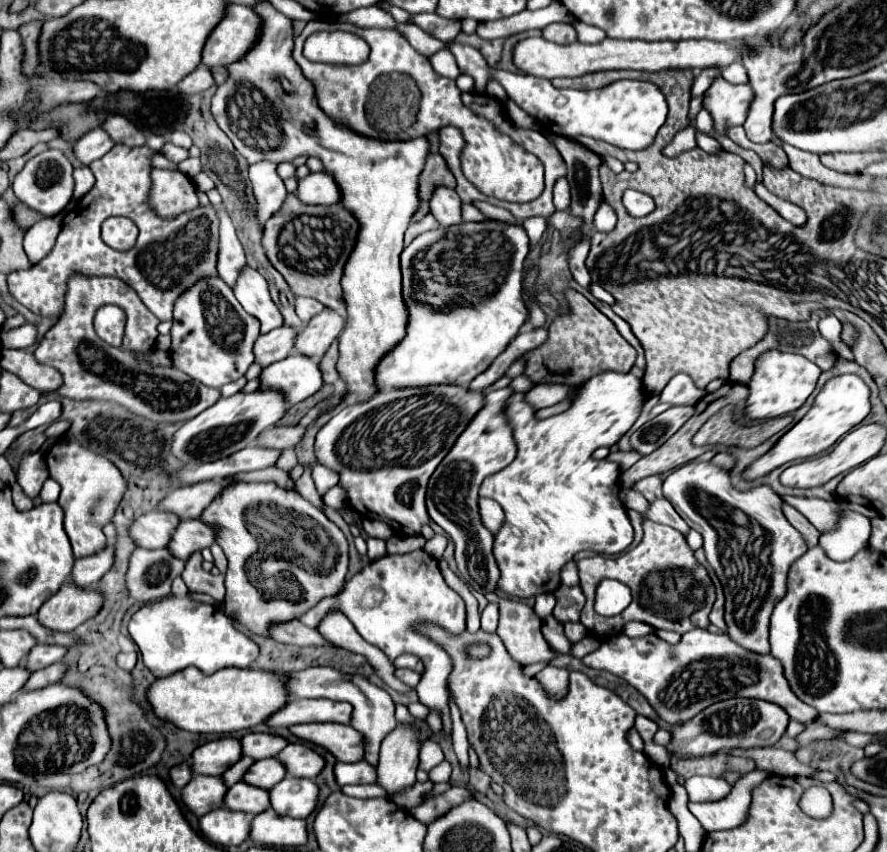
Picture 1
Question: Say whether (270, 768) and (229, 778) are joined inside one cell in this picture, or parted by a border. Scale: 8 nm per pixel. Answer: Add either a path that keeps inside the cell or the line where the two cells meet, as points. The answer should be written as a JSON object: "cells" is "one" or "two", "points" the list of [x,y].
{"cells":"two","points":[[242,780],[243,775],[247,772],[247,769],[250,769],[250,766],[254,763],[254,761]]}

